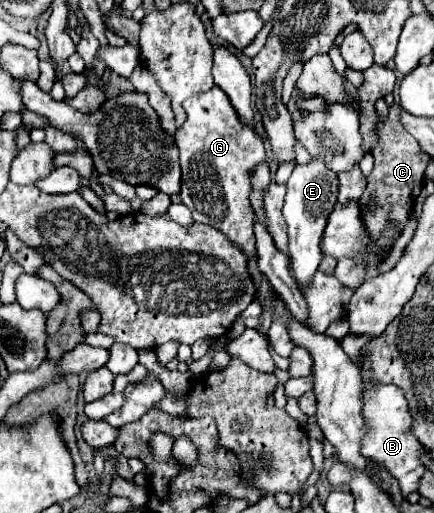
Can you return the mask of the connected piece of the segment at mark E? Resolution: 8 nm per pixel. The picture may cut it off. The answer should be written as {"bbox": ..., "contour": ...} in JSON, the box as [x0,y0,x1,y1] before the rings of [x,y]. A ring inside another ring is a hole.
{"bbox":[282,159,337,291],"contour":[[[311,159],[307,165],[297,165],[286,183],[287,193],[284,199],[282,213],[289,225],[289,259],[291,271],[297,287],[303,291],[313,283],[317,267],[323,259],[321,253],[321,235],[327,225],[327,215],[337,203],[337,177],[331,169],[325,167],[321,159]]]}

